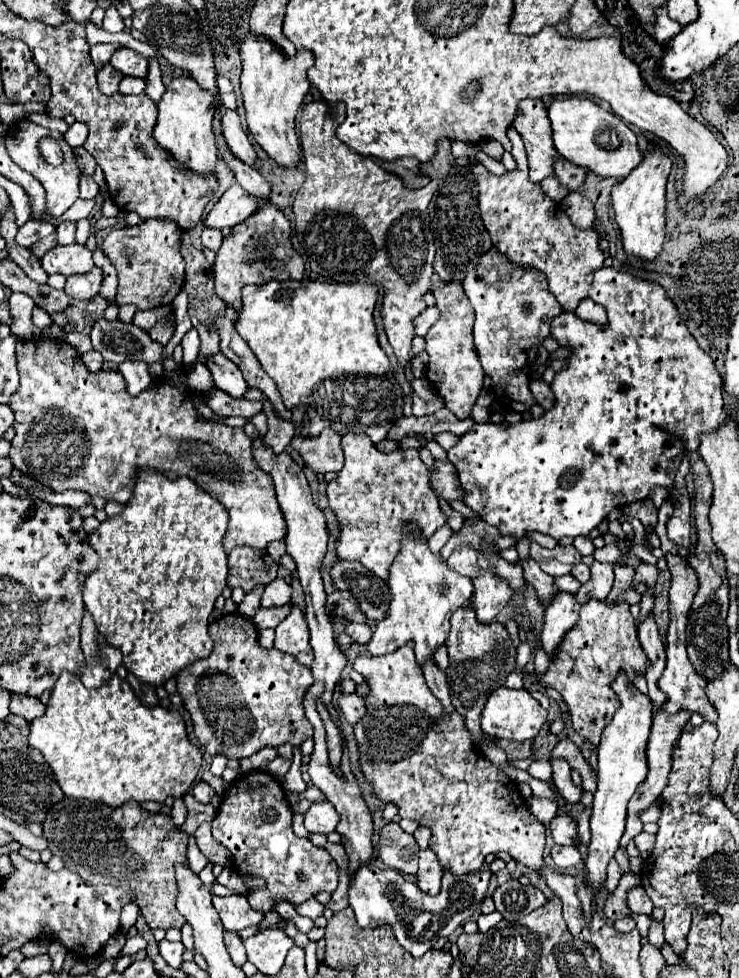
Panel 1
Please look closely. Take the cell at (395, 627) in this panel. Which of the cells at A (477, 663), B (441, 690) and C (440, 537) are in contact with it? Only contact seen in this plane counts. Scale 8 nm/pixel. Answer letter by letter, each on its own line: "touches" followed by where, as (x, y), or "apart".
A: touches (449, 621)
B: touches (425, 661)
C: touches (430, 547)

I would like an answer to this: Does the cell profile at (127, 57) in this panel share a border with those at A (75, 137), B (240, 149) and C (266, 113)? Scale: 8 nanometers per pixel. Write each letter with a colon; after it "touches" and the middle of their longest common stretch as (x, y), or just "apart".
A: apart
B: apart
C: apart

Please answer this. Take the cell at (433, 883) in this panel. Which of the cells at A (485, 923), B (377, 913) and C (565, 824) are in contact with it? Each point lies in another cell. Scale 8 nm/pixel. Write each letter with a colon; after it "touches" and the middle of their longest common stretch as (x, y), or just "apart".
A: apart
B: touches (428, 893)
C: apart

